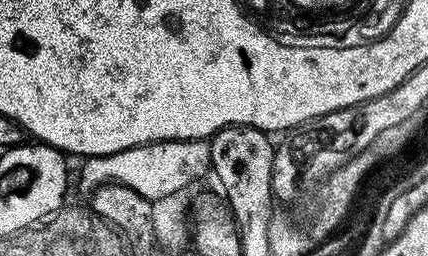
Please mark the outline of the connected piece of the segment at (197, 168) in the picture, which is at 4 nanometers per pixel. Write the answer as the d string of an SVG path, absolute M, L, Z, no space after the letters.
M202 139L200 141L153 141L149 145L140 145L119 151L110 157L91 157L84 162L81 169L81 181L89 191L97 189L105 182L117 182L133 188L141 196L145 196L149 201L163 199L165 195L174 194L180 189L188 190L192 181L197 181L206 172L210 172L209 161L210 142Z

